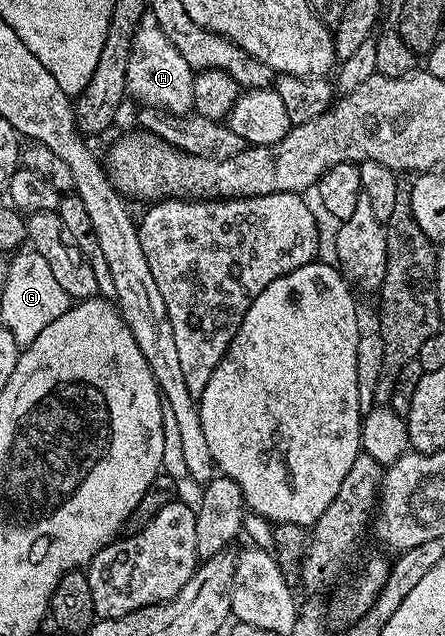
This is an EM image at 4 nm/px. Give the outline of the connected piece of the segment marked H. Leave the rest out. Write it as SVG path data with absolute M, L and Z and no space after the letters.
M153 16L141 18L141 26L133 40L127 63L128 96L141 101L142 106L150 109L162 109L165 113L184 115L193 109L193 78L195 70L179 55L179 50L171 44L171 39L163 35Z

